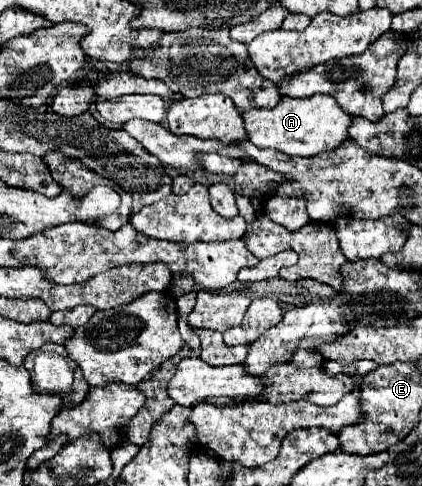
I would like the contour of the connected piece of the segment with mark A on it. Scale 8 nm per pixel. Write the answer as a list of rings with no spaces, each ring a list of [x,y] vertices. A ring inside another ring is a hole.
[[[311,95],[307,99],[283,97],[273,109],[253,109],[243,113],[243,121],[249,141],[255,147],[277,149],[291,157],[313,157],[325,151],[333,151],[349,139],[347,129],[353,123],[353,115],[343,111],[329,95]]]

